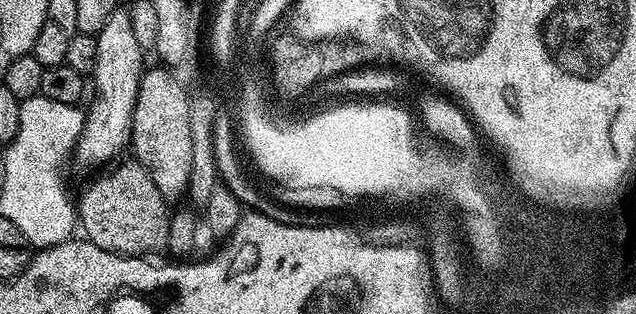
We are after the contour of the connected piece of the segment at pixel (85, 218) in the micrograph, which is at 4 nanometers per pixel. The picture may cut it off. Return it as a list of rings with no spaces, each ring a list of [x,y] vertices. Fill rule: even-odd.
[[[135,160],[123,162],[116,164],[121,166],[113,165],[104,172],[109,174],[102,175],[97,182],[92,182],[85,188],[80,202],[78,198],[78,222],[82,227],[82,234],[84,230],[83,237],[106,252],[121,256],[152,256],[148,254],[155,250],[163,251],[168,245],[170,206],[154,186],[154,180],[147,174],[146,168]]]

